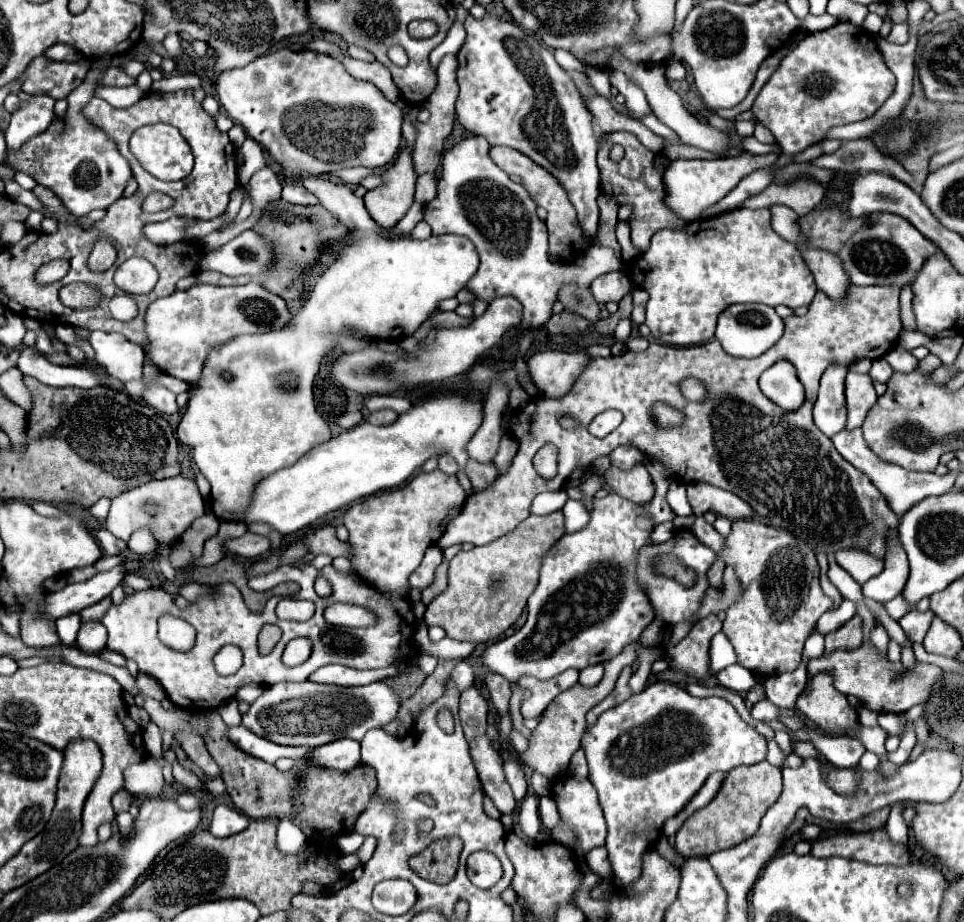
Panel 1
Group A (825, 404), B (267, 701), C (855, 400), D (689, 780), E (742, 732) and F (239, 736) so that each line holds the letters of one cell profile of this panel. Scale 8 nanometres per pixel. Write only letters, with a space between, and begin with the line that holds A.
A
B
C
D E
F

